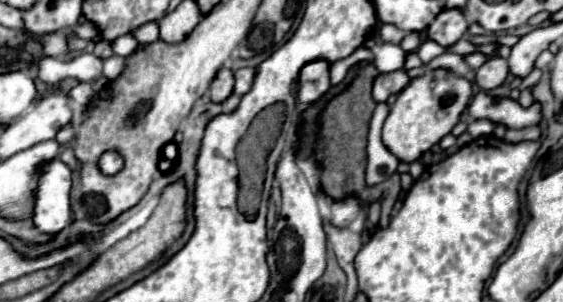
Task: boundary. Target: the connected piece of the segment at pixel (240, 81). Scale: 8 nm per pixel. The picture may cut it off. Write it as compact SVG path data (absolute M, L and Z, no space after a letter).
M249 67L235 71L235 89L233 89L233 93L235 95L245 95L245 91L249 91L249 87L253 83L253 75L255 75L255 69L249 69Z

